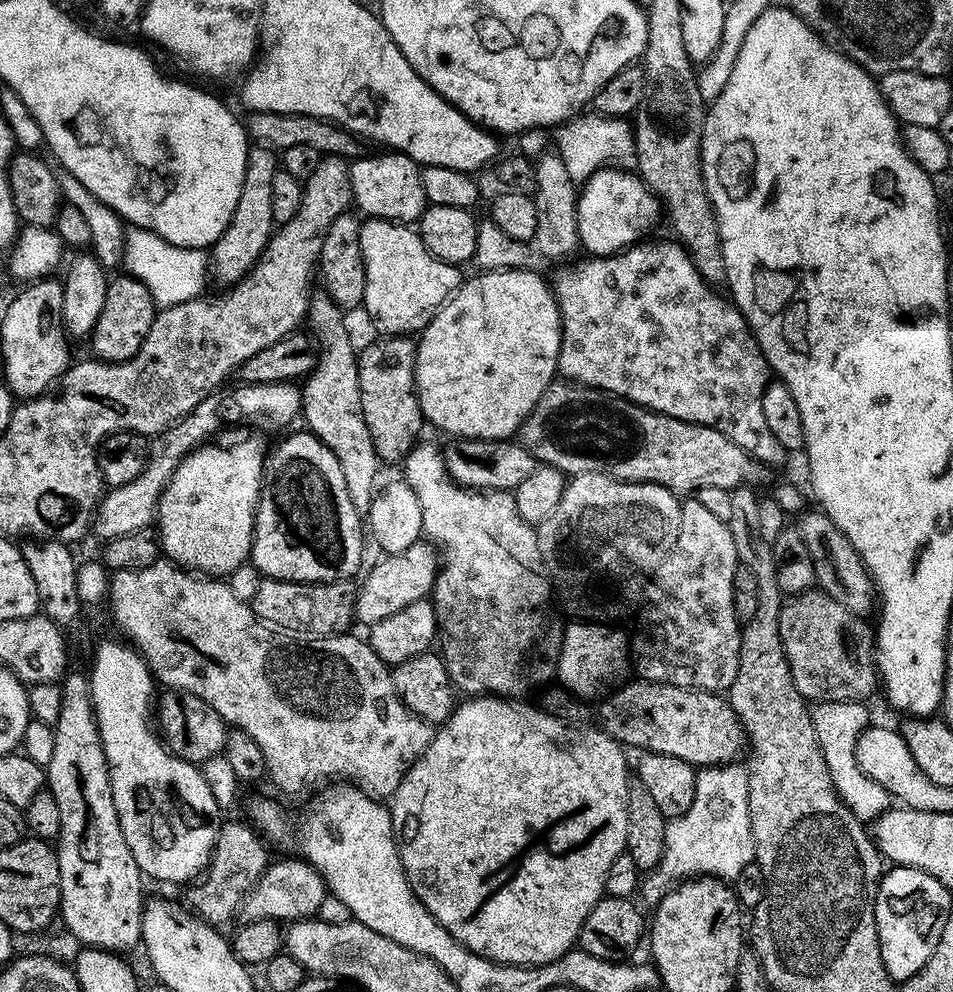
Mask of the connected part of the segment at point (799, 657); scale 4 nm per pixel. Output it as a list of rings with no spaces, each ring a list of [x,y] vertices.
[[[809,590],[789,595],[778,611],[782,650],[789,663],[790,675],[800,695],[808,702],[846,702],[847,700],[867,701],[867,696],[878,688],[878,669],[874,632],[867,619],[855,616],[842,602],[834,602],[823,590]]]

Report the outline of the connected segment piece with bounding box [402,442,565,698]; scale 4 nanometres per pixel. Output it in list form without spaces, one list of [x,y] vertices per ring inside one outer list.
[[[417,443],[403,460],[402,476],[414,490],[418,506],[422,506],[424,536],[438,553],[440,565],[430,599],[436,612],[439,655],[444,658],[453,685],[469,697],[527,697],[527,692],[547,685],[551,681],[548,679],[557,675],[565,629],[552,609],[552,596],[548,593],[550,580],[546,575],[544,559],[540,556],[537,529],[526,523],[522,514],[518,514],[513,493],[464,488],[448,475],[443,451],[424,443]]]

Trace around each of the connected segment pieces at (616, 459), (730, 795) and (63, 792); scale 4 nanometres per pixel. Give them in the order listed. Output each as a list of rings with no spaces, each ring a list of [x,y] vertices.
[[[554,382],[544,391],[534,410],[530,410],[528,417],[520,424],[518,439],[522,446],[526,446],[526,450],[530,450],[530,454],[534,454],[536,461],[554,466],[569,477],[582,472],[601,472],[616,480],[661,484],[677,494],[695,494],[702,486],[718,486],[729,490],[760,484],[768,486],[774,480],[773,469],[742,450],[742,446],[730,442],[726,434],[710,426],[663,416],[660,412],[623,400],[621,396],[612,396],[600,388],[586,388],[571,382]]]
[[[736,762],[721,767],[701,767],[696,774],[694,806],[690,806],[686,814],[668,821],[662,862],[643,877],[642,896],[644,892],[649,905],[655,906],[669,888],[682,880],[714,876],[725,882],[735,881],[737,874],[755,858],[747,771]]]
[[[59,722],[53,725],[52,732],[52,750],[49,760],[46,760],[46,786],[57,799],[58,811],[61,813],[61,825],[56,839],[57,856],[59,858],[59,882],[60,882],[60,907],[58,909],[61,921],[64,920],[65,929],[83,944],[89,947],[104,948],[108,951],[127,952],[141,941],[141,918],[143,916],[142,882],[144,882],[143,873],[134,861],[134,856],[130,851],[130,846],[126,843],[125,835],[122,834],[121,823],[118,822],[117,807],[114,806],[113,786],[109,782],[108,759],[105,757],[104,747],[101,745],[100,733],[95,723],[88,724],[65,724]]]

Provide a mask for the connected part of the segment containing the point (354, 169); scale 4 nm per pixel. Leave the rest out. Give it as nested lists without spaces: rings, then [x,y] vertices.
[[[380,150],[377,156],[357,155],[348,165],[352,203],[365,217],[394,220],[398,224],[415,225],[428,207],[426,190],[422,190],[421,165],[405,152]]]

